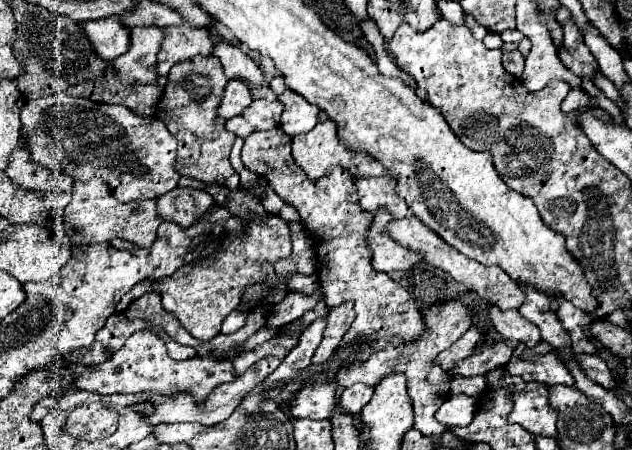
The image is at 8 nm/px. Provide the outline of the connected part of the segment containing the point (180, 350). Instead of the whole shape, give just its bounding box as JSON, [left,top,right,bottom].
[159,331,195,359]

